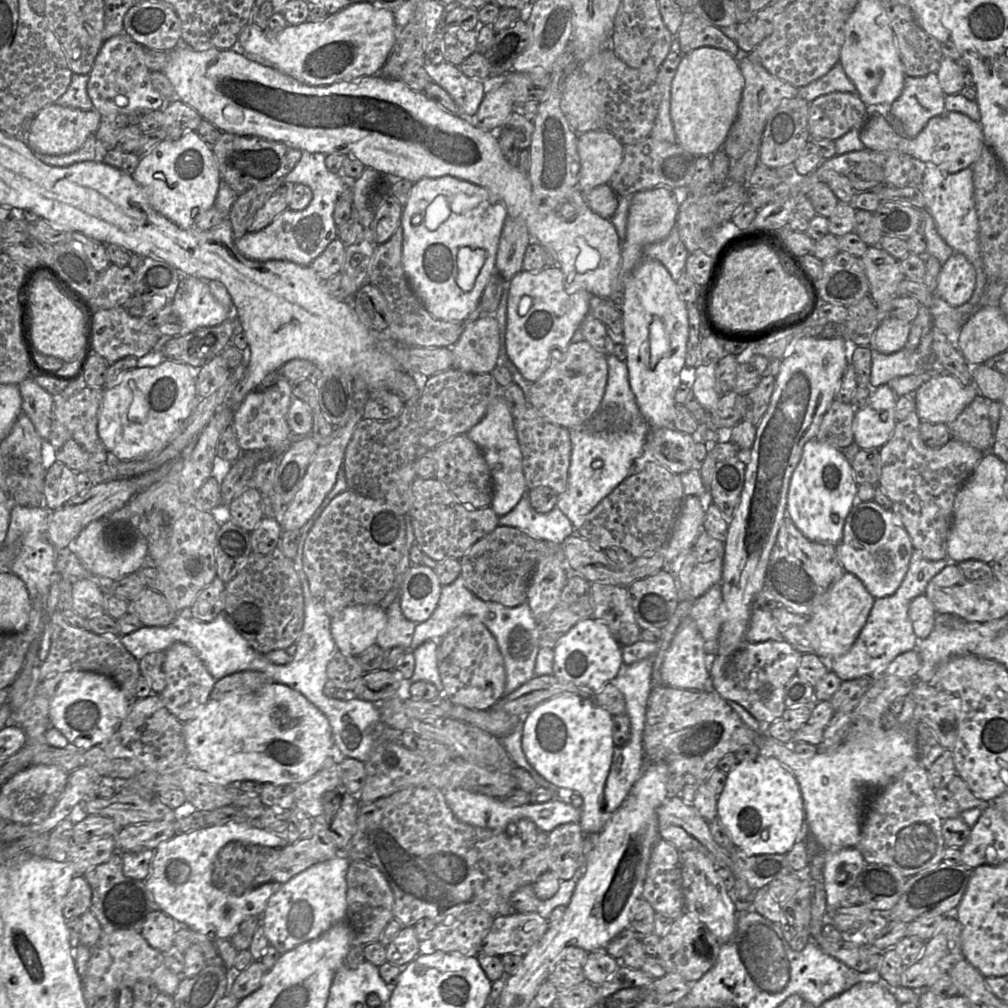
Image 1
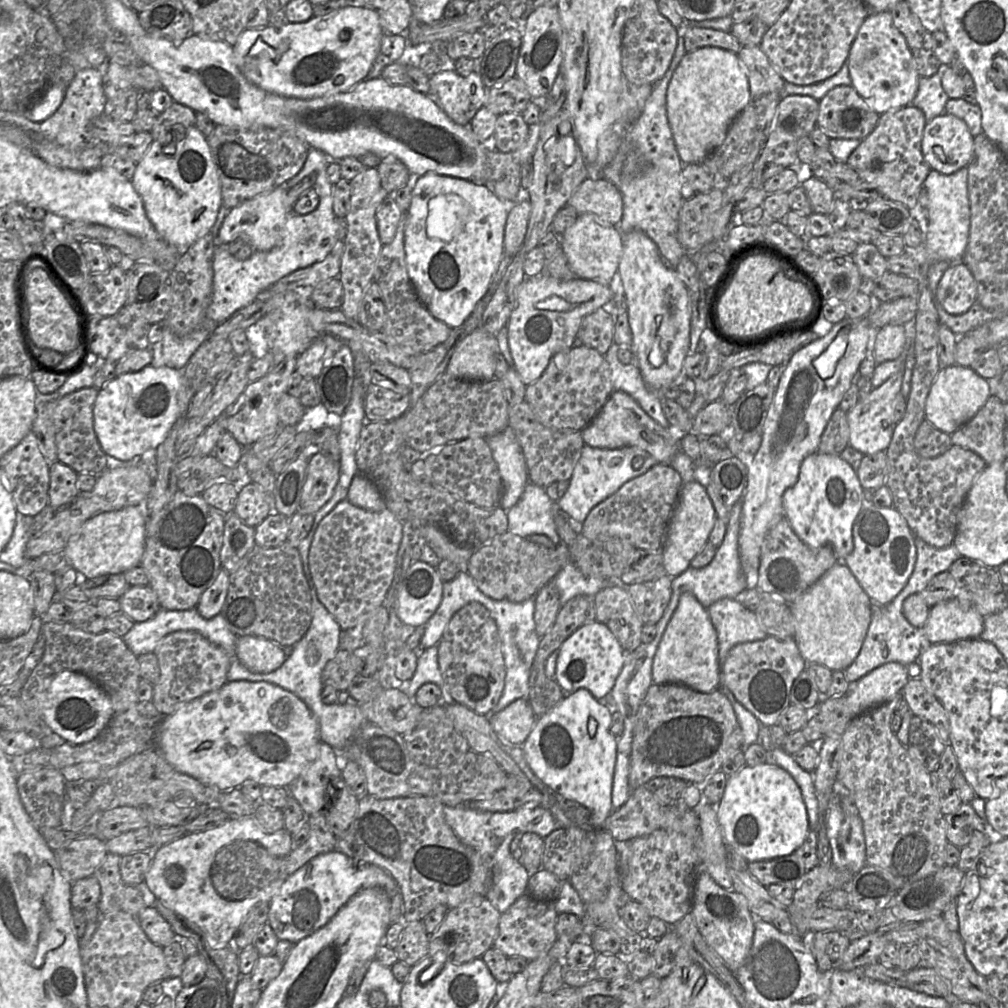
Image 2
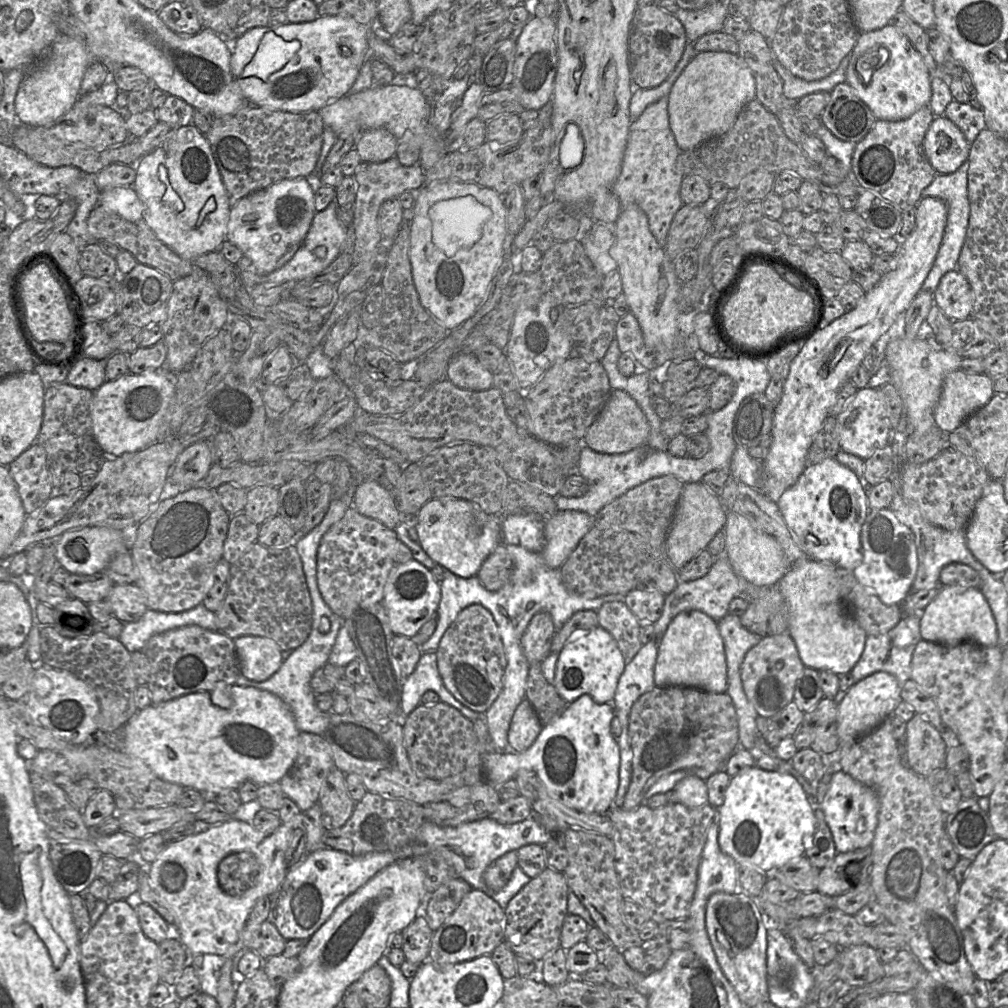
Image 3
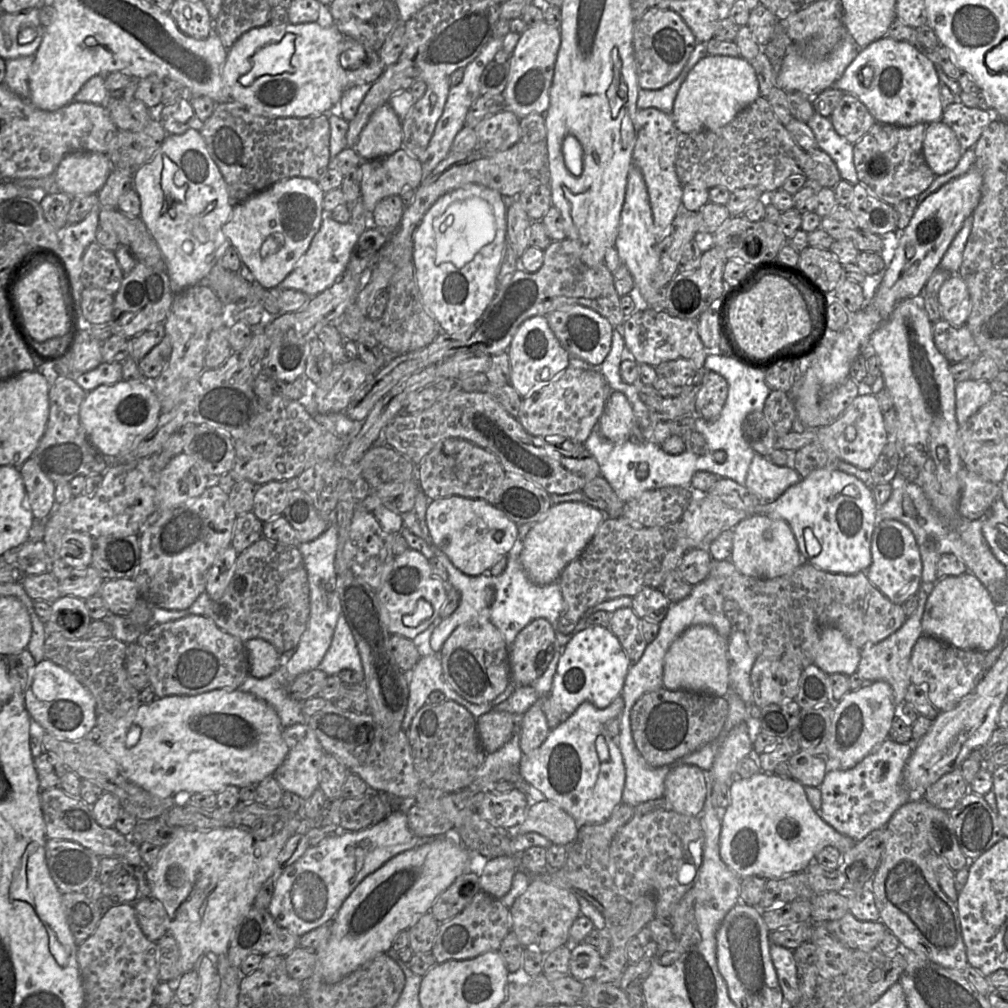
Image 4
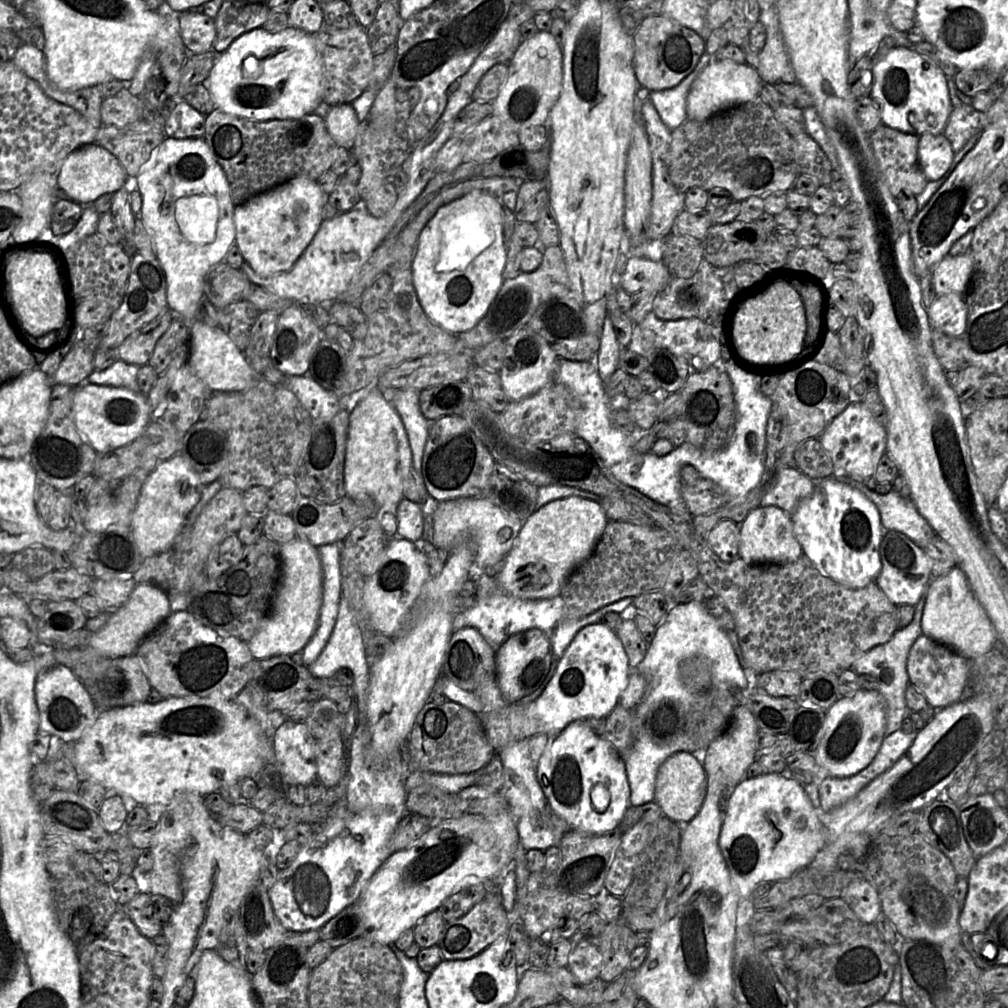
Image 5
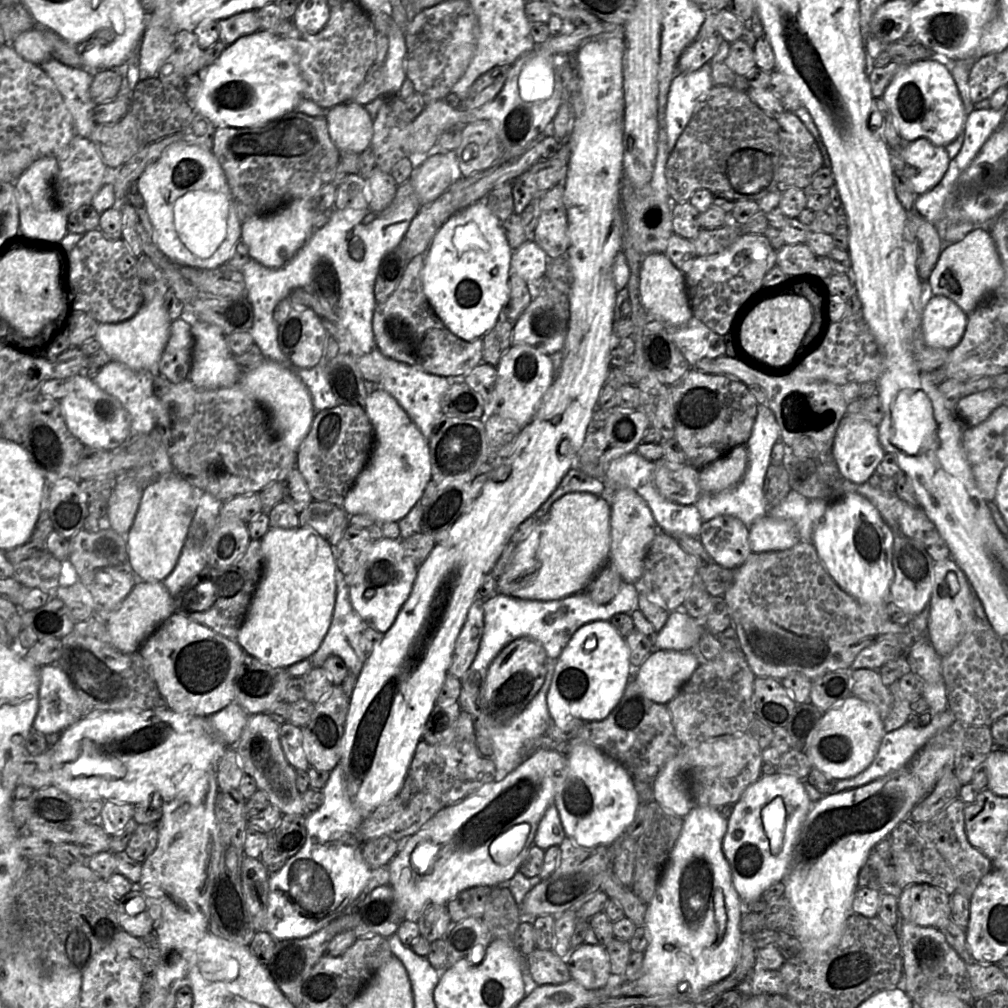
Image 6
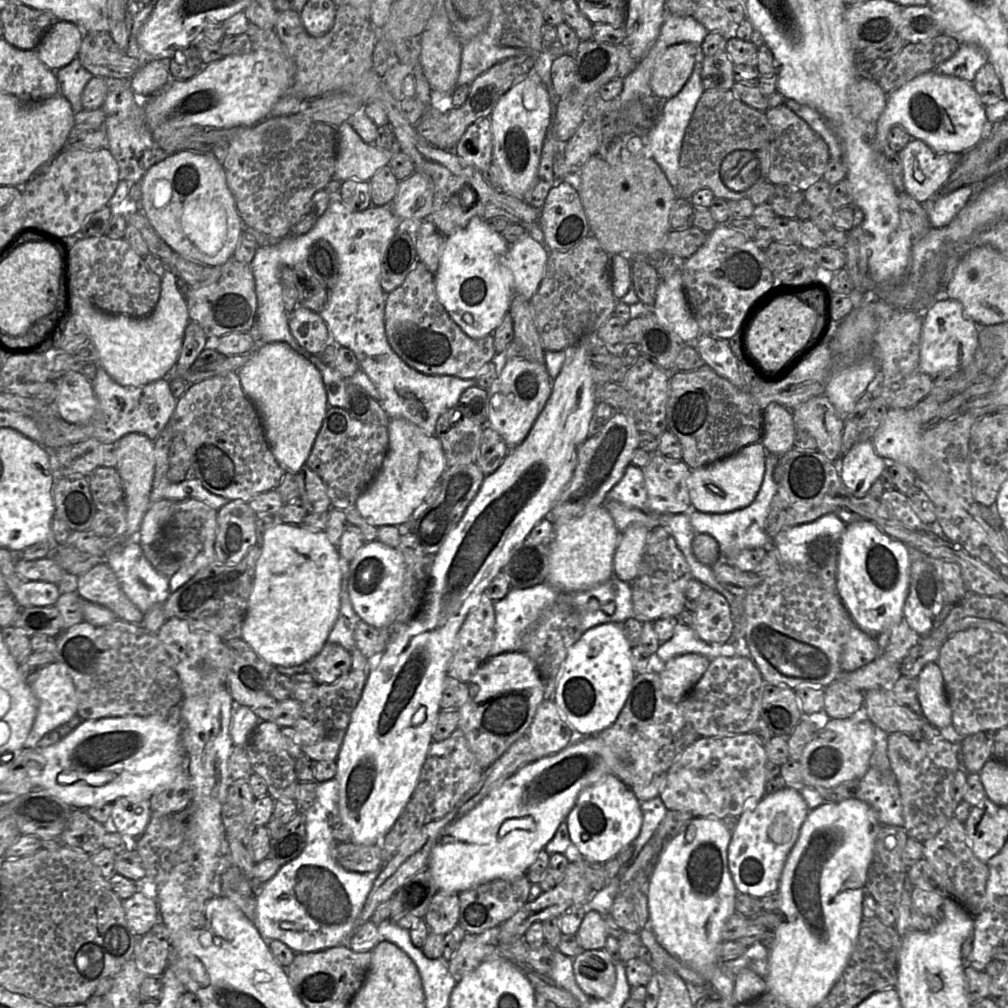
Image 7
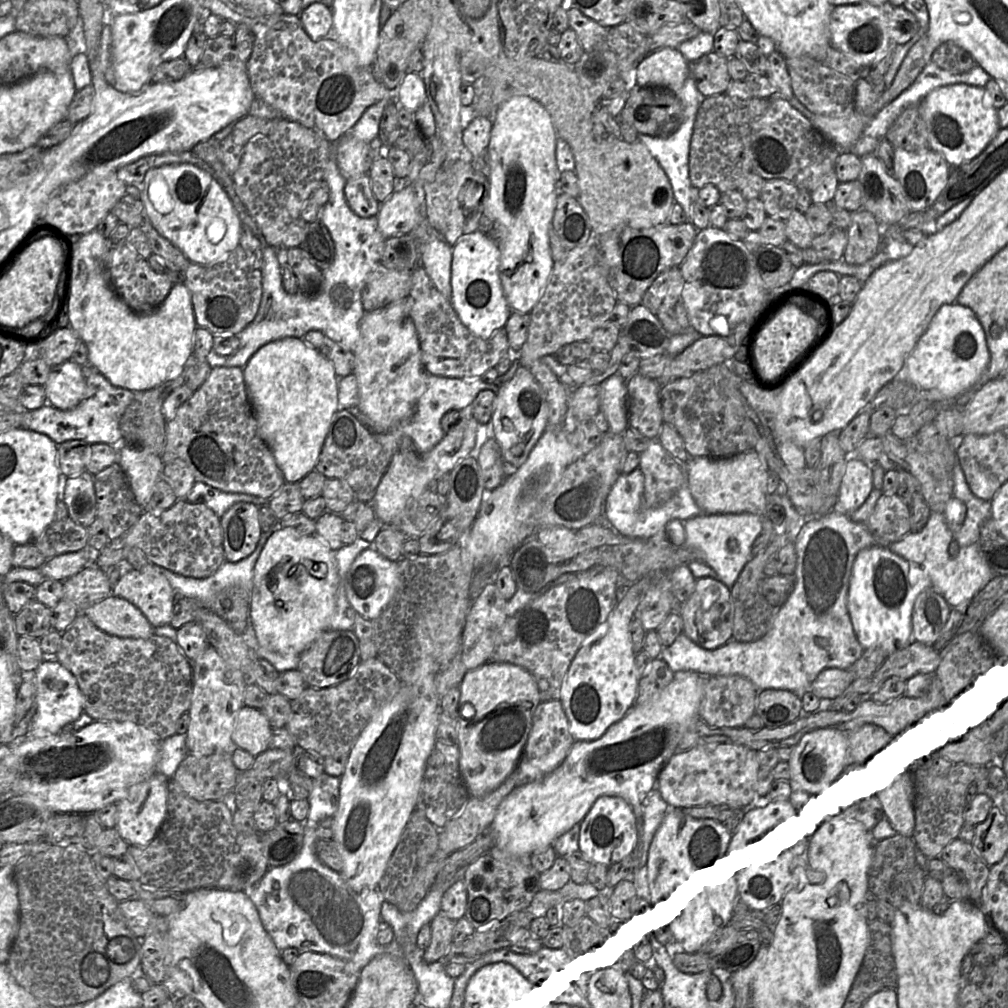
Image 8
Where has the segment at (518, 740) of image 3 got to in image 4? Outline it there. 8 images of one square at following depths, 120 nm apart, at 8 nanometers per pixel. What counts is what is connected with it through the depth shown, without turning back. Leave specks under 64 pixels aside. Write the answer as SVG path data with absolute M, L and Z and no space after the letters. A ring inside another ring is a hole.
M541 701L532 705L523 715L520 731L520 748L528 754L539 748L550 732Z

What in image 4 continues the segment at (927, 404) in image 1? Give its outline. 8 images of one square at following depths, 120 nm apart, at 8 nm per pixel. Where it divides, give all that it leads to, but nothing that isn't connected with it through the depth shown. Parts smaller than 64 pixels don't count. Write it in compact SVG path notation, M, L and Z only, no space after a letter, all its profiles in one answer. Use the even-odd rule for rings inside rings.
M968 379L955 385L956 419L963 425L977 413L993 396L990 383Z

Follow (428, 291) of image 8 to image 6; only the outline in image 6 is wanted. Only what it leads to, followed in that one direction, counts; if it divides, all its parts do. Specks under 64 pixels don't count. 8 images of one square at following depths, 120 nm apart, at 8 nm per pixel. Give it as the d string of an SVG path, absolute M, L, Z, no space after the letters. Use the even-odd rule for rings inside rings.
M423 255L408 261L396 289L373 313L375 342L383 355L399 362L441 376L464 377L482 363L482 338L466 341L453 334L438 317L428 301L422 283Z

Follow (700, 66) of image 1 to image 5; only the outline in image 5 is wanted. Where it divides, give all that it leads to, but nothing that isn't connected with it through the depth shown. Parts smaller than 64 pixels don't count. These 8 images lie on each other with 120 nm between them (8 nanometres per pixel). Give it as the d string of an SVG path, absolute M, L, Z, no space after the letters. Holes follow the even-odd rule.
M712 60L691 85L686 100L687 119L703 121L715 111L727 110L753 100L759 96L761 81L757 70L748 63L739 64L732 60Z

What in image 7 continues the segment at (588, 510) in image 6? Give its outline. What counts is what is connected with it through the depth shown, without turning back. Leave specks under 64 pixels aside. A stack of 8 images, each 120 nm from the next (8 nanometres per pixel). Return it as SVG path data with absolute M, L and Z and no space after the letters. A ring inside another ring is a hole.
M605 505L586 512L571 522L555 526L549 544L546 582L558 590L576 593L594 588L613 575L613 557L620 533Z

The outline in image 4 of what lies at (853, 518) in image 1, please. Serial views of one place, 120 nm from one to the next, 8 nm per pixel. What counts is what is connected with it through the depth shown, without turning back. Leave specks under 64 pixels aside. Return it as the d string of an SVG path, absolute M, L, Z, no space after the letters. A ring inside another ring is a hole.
M879 519L871 539L871 565L866 571L870 582L890 601L903 605L914 594L918 594L922 576L922 560L912 531L902 522Z

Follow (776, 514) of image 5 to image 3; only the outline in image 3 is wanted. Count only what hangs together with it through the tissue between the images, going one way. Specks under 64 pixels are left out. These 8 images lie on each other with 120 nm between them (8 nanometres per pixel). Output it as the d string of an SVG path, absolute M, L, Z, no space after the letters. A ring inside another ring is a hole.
M727 510L725 524L726 552L734 571L756 586L778 584L786 574L787 560L777 540L756 529L744 516Z

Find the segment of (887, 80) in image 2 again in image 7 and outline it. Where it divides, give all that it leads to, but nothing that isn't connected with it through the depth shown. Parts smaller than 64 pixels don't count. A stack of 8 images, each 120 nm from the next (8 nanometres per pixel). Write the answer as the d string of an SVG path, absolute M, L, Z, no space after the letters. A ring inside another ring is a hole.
M936 71L921 74L900 88L888 94L887 105L876 123L876 135L872 140L874 150L880 156L880 162L885 167L885 155L890 151L888 147L888 133L892 126L904 128L913 139L919 139L935 151L941 153L965 153L976 147L982 141L984 125L988 120L986 106L981 102L973 83L954 76L943 75Z

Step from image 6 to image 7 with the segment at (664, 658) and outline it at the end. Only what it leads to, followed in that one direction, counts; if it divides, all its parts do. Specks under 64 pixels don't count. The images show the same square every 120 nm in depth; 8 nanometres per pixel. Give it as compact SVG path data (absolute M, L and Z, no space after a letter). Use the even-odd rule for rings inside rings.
M695 653L670 659L659 670L663 694L679 703L700 680L709 664L710 659Z

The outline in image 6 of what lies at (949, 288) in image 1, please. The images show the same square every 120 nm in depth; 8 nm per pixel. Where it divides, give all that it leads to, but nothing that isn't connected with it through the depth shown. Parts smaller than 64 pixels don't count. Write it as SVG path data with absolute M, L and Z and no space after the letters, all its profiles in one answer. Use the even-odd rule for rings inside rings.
M931 294L922 312L921 337L933 348L951 350L962 339L968 315L951 299Z

